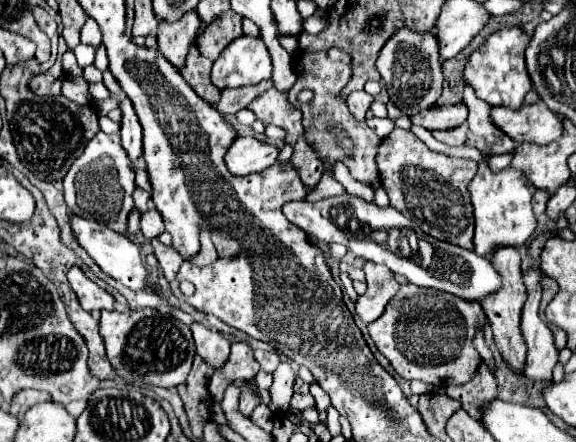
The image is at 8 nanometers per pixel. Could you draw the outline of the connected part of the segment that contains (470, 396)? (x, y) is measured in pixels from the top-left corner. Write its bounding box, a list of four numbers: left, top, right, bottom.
[446,360,498,418]

